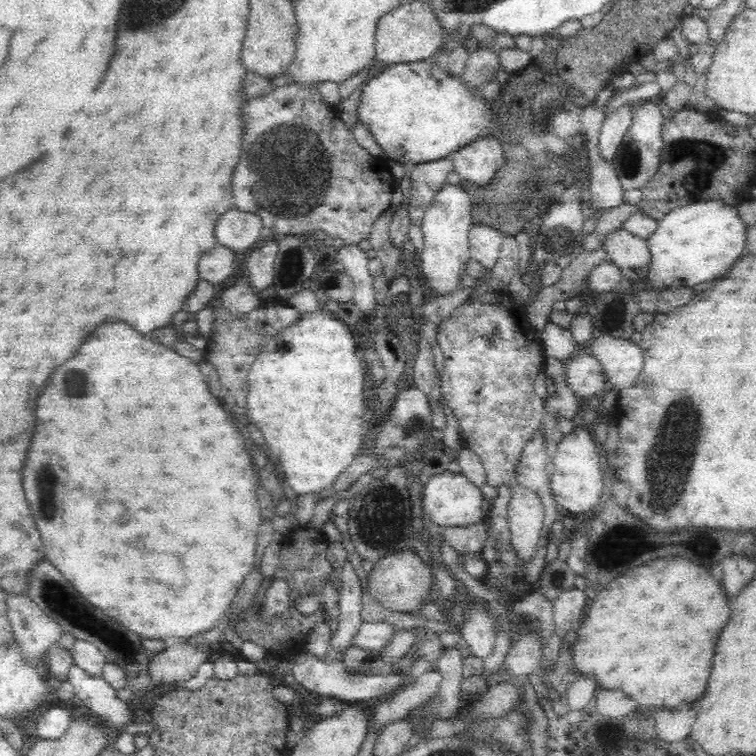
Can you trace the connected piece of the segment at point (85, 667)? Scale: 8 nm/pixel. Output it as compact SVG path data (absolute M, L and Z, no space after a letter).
M75 639L69 653L74 667L83 670L88 676L95 679L103 676L104 664L108 660L93 642Z

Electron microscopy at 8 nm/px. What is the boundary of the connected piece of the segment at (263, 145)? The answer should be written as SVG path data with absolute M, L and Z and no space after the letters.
M284 84L282 87L272 88L270 92L261 97L254 97L244 101L242 108L238 108L235 116L236 120L238 120L237 126L241 131L239 134L239 155L230 179L231 200L234 208L242 212L252 212L258 215L261 220L261 226L268 228L276 235L283 236L294 234L293 232L308 232L308 230L316 231L316 228L320 228L320 230L326 230L330 234L342 234L346 238L342 242L358 243L362 239L368 238L374 219L382 212L382 209L390 206L393 184L396 179L388 170L387 163L383 158L374 157L358 146L352 131L346 130L346 127L342 125L334 108L322 103L318 91L301 92L295 85Z

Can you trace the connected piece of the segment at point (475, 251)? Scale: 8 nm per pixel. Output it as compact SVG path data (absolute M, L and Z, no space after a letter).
M470 228L469 251L472 260L480 262L484 269L492 269L500 256L500 246L505 235L491 228Z

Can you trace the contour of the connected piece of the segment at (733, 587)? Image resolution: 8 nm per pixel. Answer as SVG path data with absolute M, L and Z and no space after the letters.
M727 556L720 564L720 590L729 603L752 580L755 561L744 556Z

